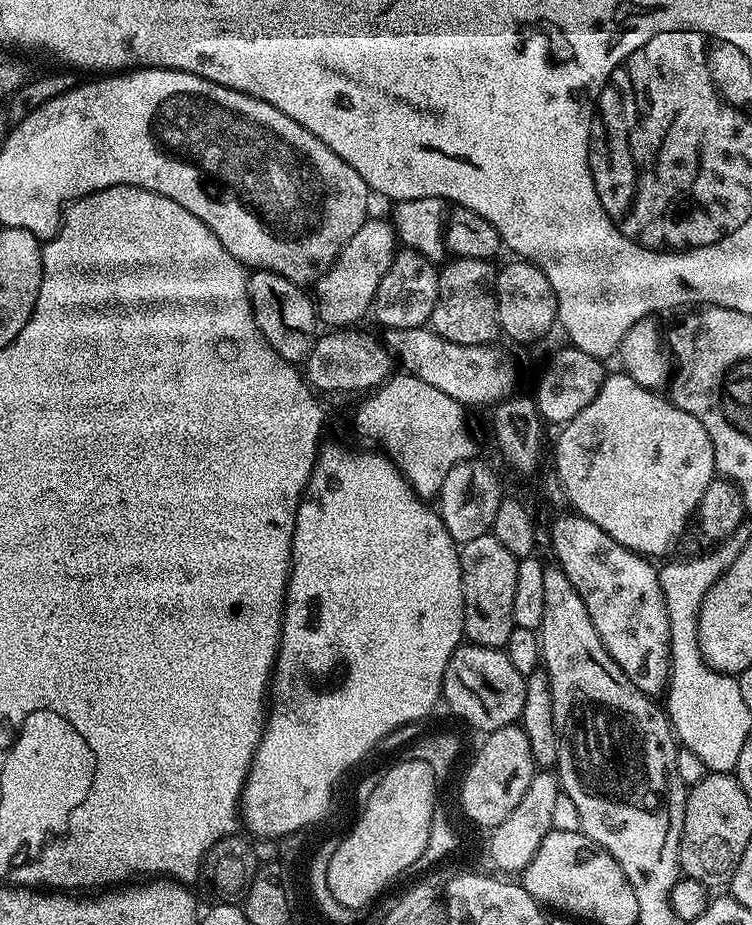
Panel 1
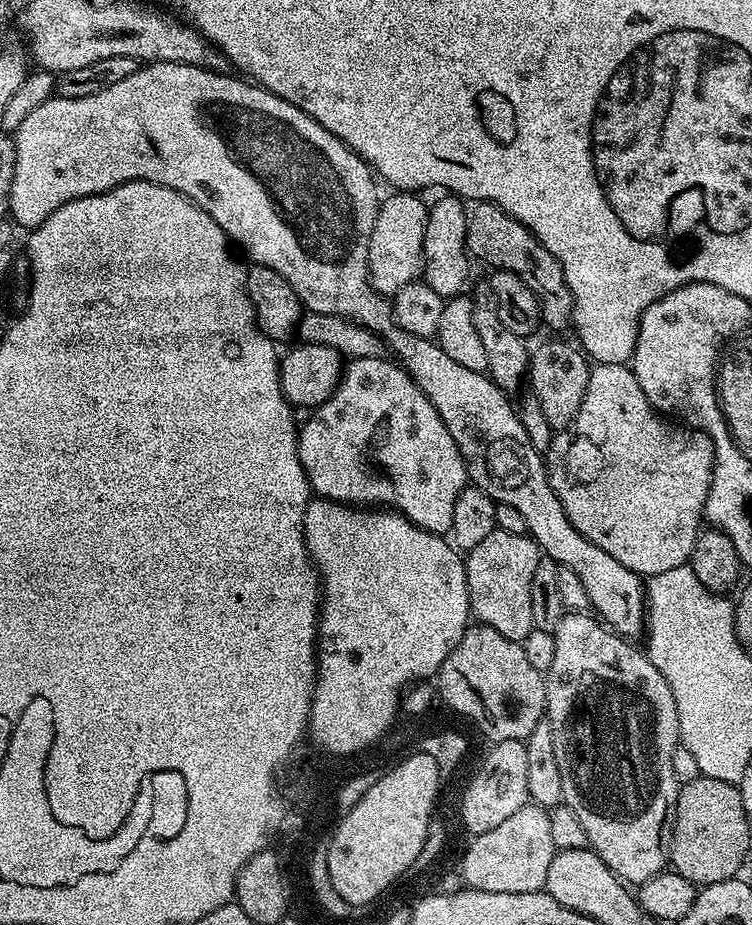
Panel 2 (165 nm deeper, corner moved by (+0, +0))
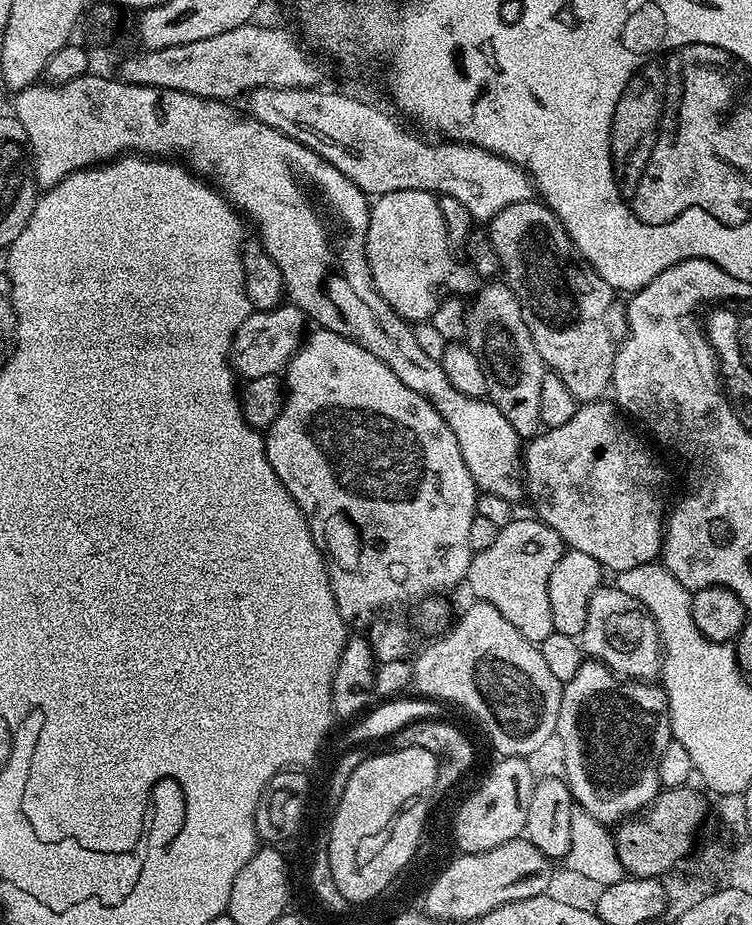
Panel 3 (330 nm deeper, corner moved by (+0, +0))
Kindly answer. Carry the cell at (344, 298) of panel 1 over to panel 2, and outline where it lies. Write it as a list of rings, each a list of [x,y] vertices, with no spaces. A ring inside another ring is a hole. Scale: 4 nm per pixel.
[[[411,192],[384,196],[380,202],[378,218],[374,222],[374,234],[370,234],[368,255],[368,279],[377,292],[391,298],[421,275],[424,263],[424,239],[428,222],[429,205],[423,204],[419,195]]]

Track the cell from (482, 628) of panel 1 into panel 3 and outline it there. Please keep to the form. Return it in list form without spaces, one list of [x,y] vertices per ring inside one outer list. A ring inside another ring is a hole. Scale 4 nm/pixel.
[[[517,518],[510,526],[499,529],[491,546],[475,553],[468,567],[466,585],[475,599],[494,606],[522,638],[539,645],[554,632],[554,618],[550,618],[550,570],[566,551],[564,539],[539,518]]]

